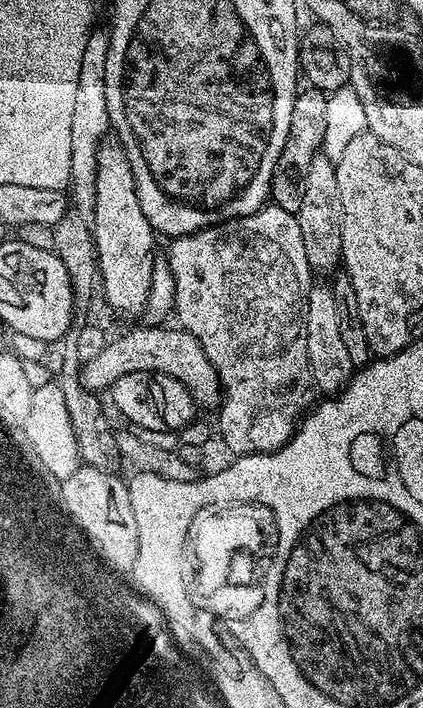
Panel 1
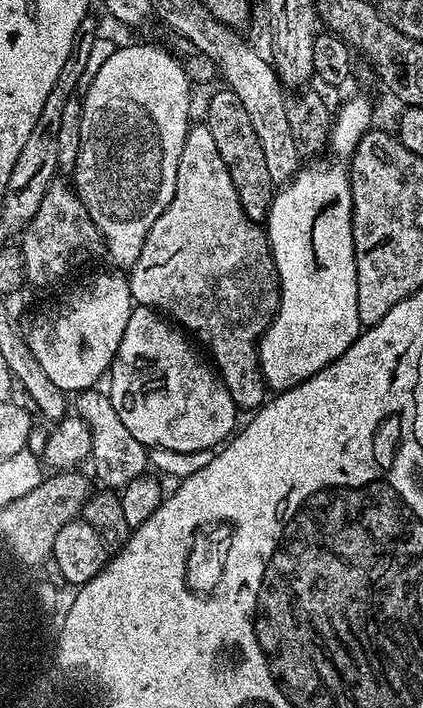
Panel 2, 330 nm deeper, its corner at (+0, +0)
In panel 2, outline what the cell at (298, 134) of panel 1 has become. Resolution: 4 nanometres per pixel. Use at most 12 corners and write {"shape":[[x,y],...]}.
{"shape":[[242,98],[208,100],[208,129],[242,210],[267,221],[274,185]]}

